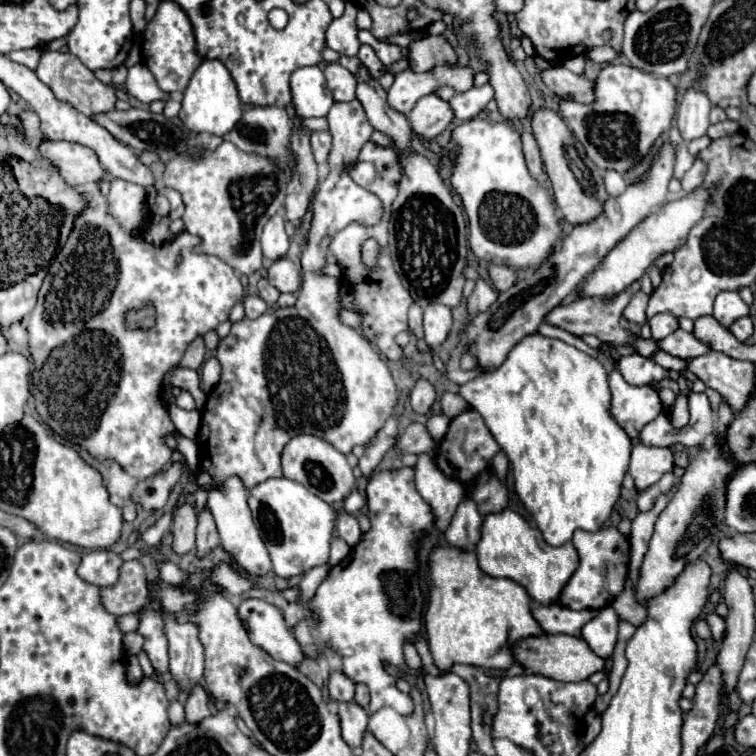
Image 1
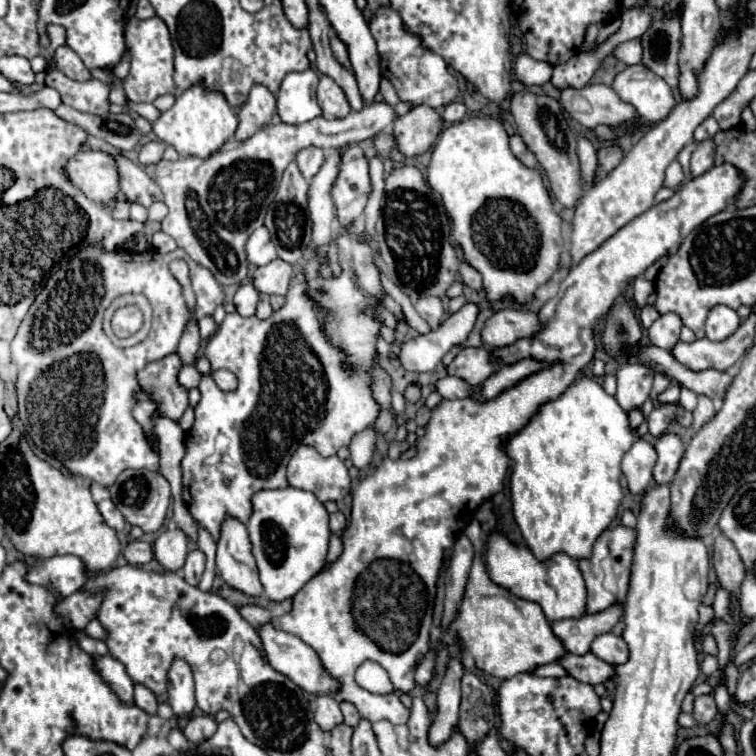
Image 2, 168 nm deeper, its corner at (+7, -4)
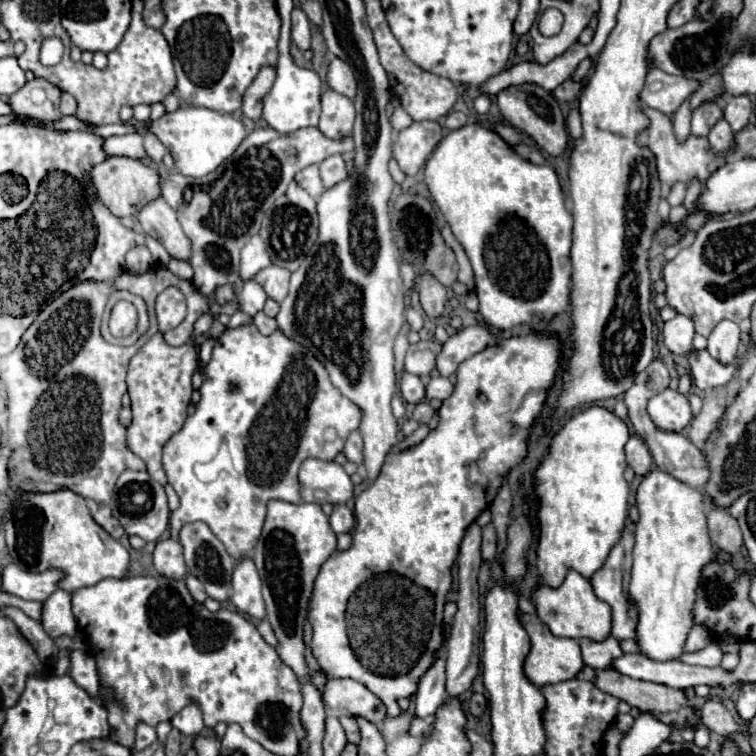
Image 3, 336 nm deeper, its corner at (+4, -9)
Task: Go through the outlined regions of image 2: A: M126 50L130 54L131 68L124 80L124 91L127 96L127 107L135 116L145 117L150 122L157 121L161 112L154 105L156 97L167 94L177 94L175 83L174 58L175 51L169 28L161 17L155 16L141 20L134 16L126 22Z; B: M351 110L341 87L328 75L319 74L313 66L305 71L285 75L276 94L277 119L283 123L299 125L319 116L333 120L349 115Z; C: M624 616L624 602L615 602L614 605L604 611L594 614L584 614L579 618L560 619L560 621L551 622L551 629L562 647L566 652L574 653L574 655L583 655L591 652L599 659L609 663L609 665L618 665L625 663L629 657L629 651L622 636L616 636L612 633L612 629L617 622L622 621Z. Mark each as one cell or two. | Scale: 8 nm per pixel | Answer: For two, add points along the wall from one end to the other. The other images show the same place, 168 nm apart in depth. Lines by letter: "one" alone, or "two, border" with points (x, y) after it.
A: two, border (127, 98), (139, 102), (153, 102)
B: two, border (320, 74), (316, 86), (316, 101), (322, 115)
C: two, border (611, 632), (599, 634), (590, 643), (590, 651)

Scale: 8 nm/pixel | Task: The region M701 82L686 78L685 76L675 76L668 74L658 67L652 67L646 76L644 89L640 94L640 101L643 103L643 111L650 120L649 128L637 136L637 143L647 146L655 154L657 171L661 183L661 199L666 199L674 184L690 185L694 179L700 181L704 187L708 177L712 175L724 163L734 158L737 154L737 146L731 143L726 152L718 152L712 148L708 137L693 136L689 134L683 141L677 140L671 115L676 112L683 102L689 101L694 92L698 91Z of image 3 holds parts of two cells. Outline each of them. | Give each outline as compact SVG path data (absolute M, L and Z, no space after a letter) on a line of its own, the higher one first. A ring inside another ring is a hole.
M652 67L646 76L640 101L663 114L673 115L683 102L689 101L700 85L700 81L668 74L658 67Z
M643 105L643 111L648 115L650 125L645 132L637 136L637 143L647 146L655 154L657 171L661 183L661 199L668 197L674 184L681 183L687 187L696 179L704 187L708 181L708 177L737 154L737 146L734 143L730 144L726 152L718 152L712 148L706 136L693 136L690 133L686 140L679 141L674 132L671 115L663 114L663 112L645 105Z

